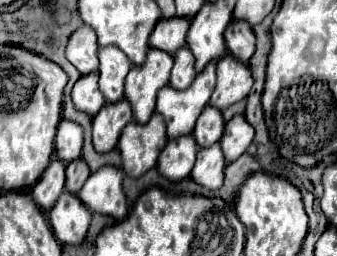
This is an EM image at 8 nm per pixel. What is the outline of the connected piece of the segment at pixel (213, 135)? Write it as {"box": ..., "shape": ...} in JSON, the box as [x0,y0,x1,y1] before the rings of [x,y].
{"box":[194,108,224,148],"shape":[[[204,108],[204,112],[198,116],[196,128],[194,128],[194,138],[198,142],[200,148],[208,148],[212,144],[216,144],[222,138],[224,132],[224,118],[222,112],[218,108]]]}

